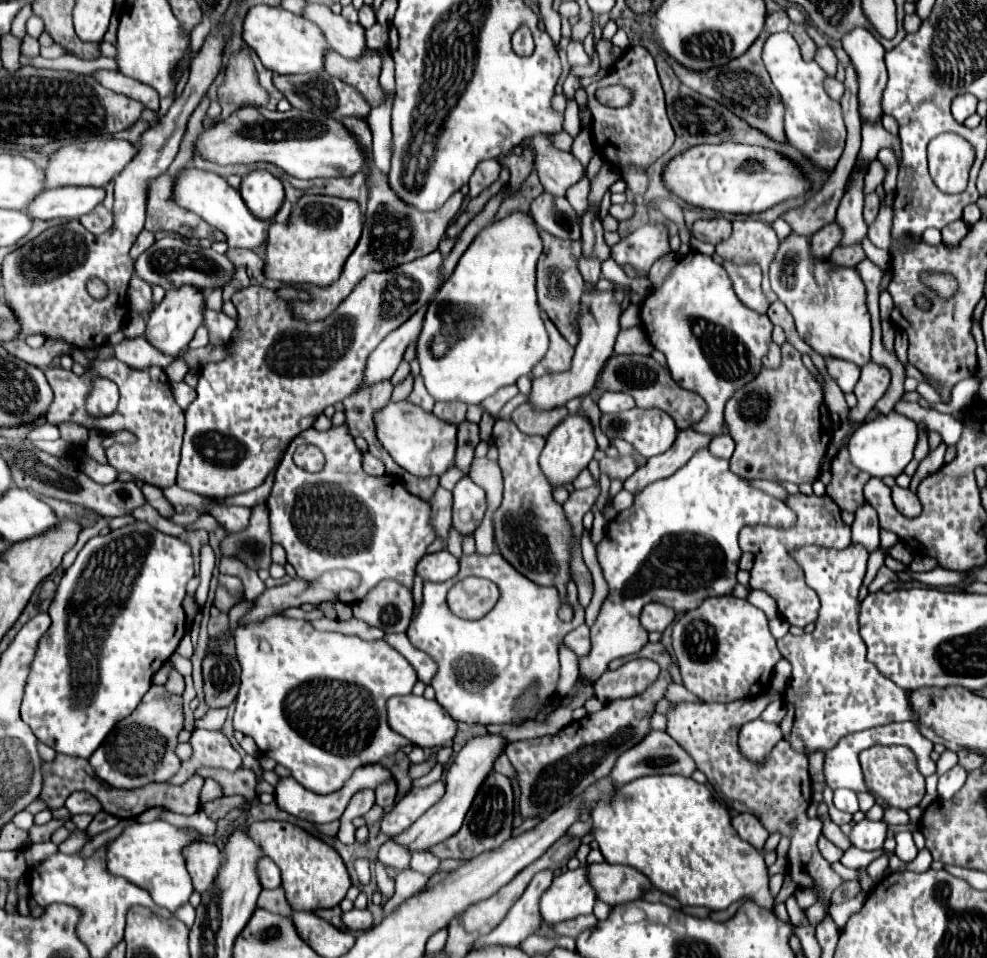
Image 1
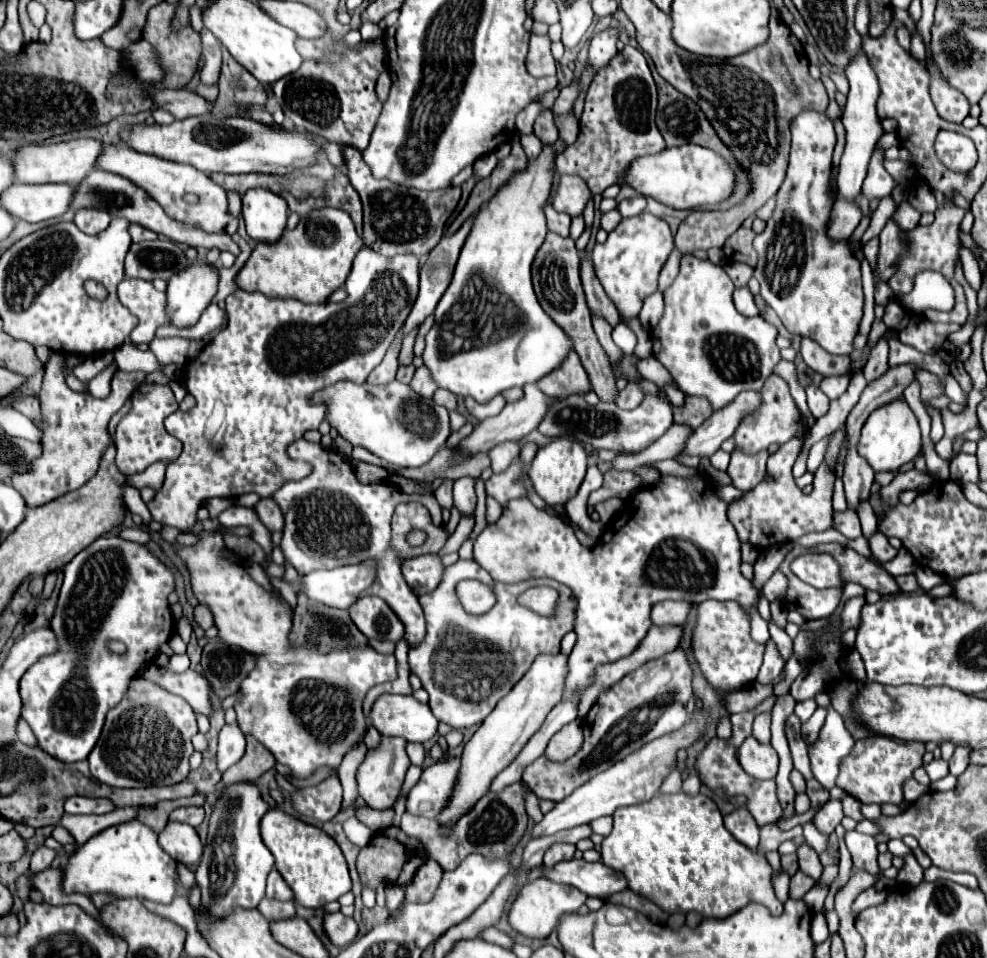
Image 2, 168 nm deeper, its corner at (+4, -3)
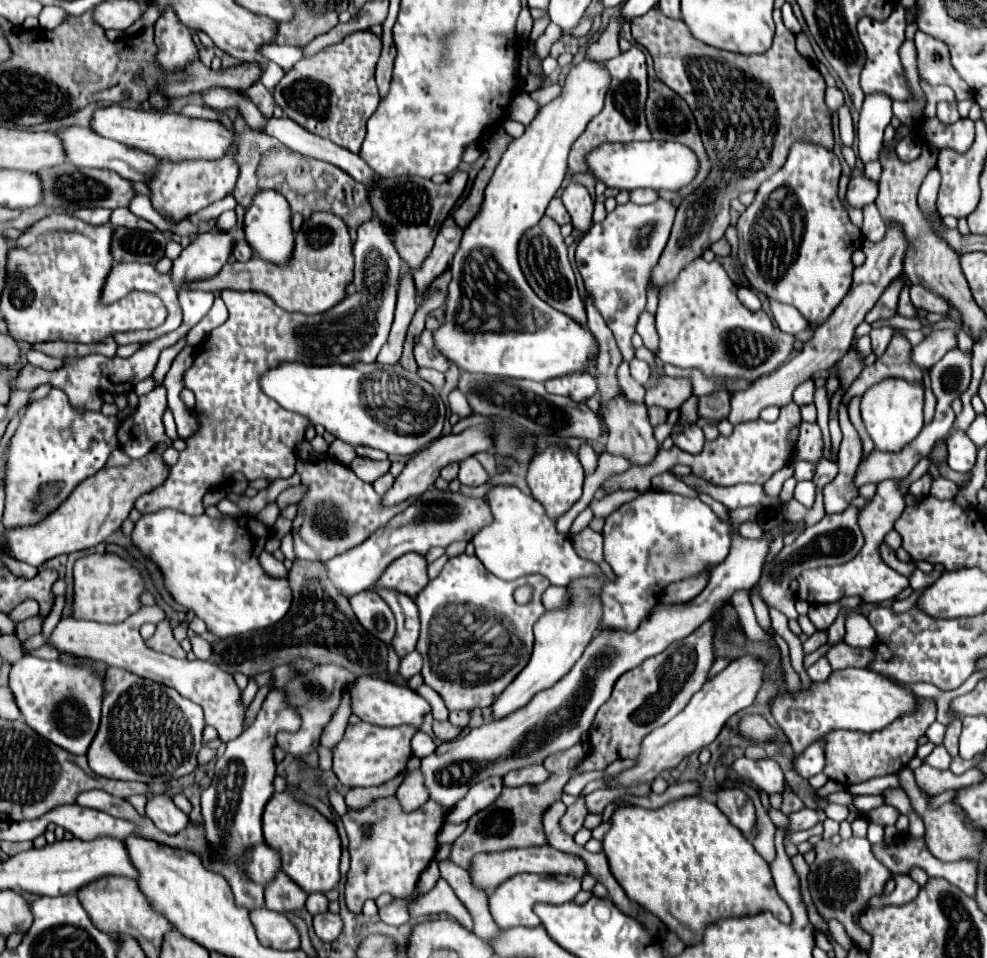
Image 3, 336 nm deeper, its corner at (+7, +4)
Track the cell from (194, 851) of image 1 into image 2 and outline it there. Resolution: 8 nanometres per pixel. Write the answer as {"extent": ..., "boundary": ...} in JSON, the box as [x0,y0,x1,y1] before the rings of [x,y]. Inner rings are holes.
{"extent":[158,823,204,867],"boundary":[[[168,823],[158,837],[158,843],[174,861],[186,867],[198,865],[204,853],[204,845],[196,829],[186,823]]]}

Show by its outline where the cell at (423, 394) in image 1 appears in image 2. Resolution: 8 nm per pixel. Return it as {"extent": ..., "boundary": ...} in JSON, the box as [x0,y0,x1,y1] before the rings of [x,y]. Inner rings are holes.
{"extent":[410,367,438,399],"boundary":[[[426,367],[416,369],[416,373],[414,373],[412,381],[410,381],[410,387],[412,387],[412,391],[416,391],[418,395],[424,395],[426,399],[428,399],[428,397],[432,397],[432,395],[434,395],[434,391],[438,389],[438,387],[430,381],[430,373],[428,373],[428,369],[426,369]]]}

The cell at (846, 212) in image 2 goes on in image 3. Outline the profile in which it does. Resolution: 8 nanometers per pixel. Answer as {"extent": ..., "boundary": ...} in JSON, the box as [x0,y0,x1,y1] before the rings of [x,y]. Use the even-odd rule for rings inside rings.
{"extent":[847,176,877,208],"boundary":[[[855,176],[849,182],[849,190],[847,190],[847,200],[851,206],[863,208],[865,204],[875,202],[877,198],[877,182],[867,178],[867,176]]]}

